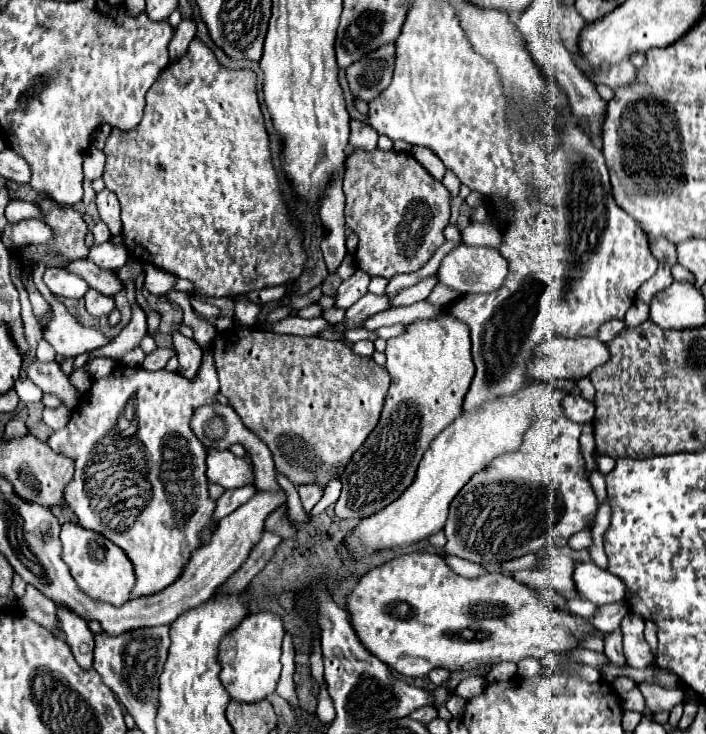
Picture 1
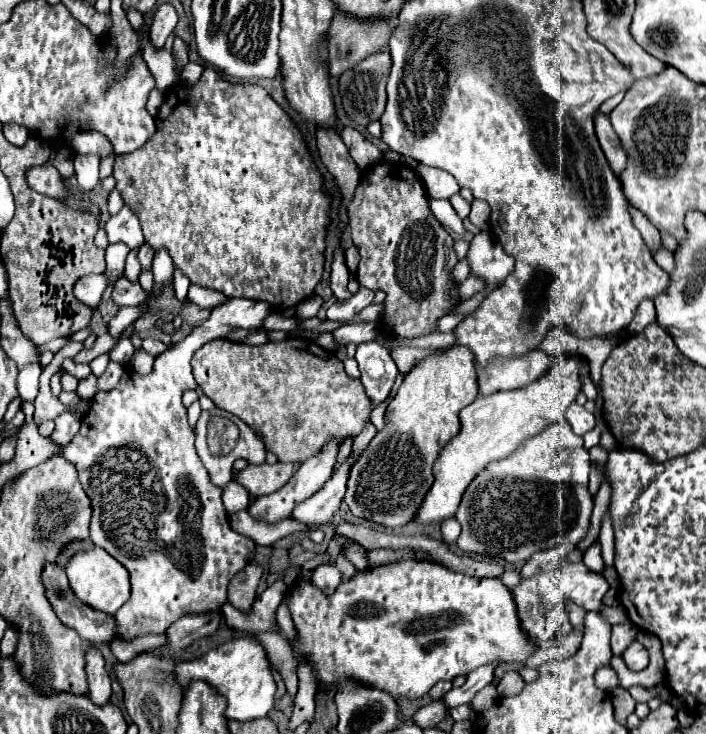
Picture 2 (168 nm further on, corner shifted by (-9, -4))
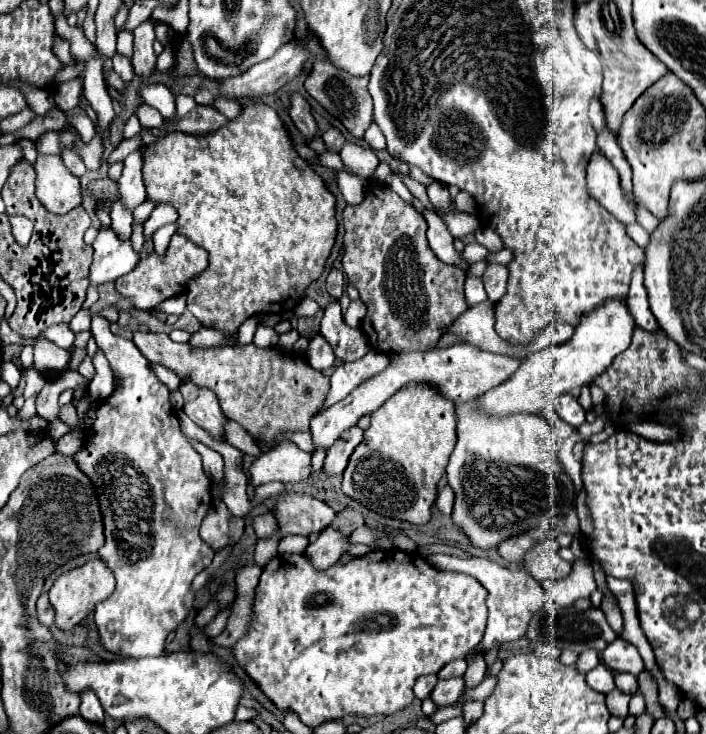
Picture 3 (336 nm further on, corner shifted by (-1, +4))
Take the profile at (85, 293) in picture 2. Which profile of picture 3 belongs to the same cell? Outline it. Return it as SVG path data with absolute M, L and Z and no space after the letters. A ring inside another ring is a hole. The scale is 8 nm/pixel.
M100 228L100 234L94 240L94 262L88 274L90 286L114 282L116 278L128 274L136 264L138 256L132 250L130 240L124 242L114 230Z

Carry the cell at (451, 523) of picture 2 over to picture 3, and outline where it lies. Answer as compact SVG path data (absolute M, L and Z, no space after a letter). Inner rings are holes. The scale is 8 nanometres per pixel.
M446 486L444 490L440 490L438 500L436 500L436 506L438 506L438 510L444 516L450 516L452 514L452 504L454 504L454 492L452 492L450 486Z

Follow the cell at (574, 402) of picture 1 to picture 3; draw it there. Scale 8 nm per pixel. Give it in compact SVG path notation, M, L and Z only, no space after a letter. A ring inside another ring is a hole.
M562 394L554 406L554 410L560 414L562 420L566 420L570 426L580 426L586 422L586 412L580 406L578 398L574 398L572 394Z

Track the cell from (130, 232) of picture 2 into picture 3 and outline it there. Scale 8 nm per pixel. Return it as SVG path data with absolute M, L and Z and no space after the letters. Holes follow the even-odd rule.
M132 152L124 160L124 172L118 180L118 192L120 192L120 202L124 208L134 210L138 204L146 200L144 192L144 182L142 182L142 158L140 152Z

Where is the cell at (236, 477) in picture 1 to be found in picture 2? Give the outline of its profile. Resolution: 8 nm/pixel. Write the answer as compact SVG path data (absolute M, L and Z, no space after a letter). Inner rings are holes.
M276 462L276 464L258 464L258 466L248 466L242 470L234 480L240 482L248 492L256 496L272 494L280 490L294 474L294 464L290 462Z

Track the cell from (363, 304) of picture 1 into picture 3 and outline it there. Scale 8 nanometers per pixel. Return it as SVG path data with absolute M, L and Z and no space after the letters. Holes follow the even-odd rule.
M320 334L310 340L310 346L306 350L306 356L308 356L308 362L312 362L310 366L316 366L322 372L328 370L328 368L332 368L336 364L336 356L334 356L330 344Z

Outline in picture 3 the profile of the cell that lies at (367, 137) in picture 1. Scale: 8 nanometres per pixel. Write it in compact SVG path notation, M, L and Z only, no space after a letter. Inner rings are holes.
M330 128L328 132L324 132L324 134L322 134L322 140L326 142L326 148L328 148L330 152L340 152L340 148L346 144L342 132L336 130L336 128Z

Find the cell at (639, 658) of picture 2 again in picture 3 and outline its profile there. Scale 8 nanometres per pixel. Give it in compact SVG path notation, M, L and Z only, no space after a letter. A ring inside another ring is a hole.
M616 638L612 644L608 644L608 648L602 652L602 660L610 670L616 672L640 674L644 670L644 662L638 648L622 638Z

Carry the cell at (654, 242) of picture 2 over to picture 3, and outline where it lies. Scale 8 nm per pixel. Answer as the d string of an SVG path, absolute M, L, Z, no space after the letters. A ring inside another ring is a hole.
M594 152L588 164L588 190L622 224L636 222L636 202L626 196L618 170L602 152Z

